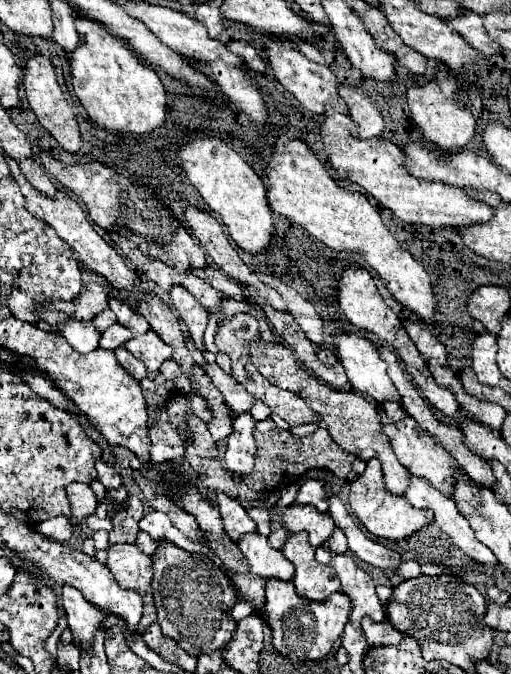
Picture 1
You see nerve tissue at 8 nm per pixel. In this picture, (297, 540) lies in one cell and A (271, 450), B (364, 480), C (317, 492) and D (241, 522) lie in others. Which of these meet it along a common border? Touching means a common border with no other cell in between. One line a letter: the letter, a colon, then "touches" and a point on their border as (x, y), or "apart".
A: apart
B: apart
C: apart
D: apart

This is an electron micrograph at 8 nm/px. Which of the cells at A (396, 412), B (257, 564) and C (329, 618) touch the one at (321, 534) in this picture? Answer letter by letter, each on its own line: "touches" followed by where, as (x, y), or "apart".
A: apart
B: apart
C: apart

